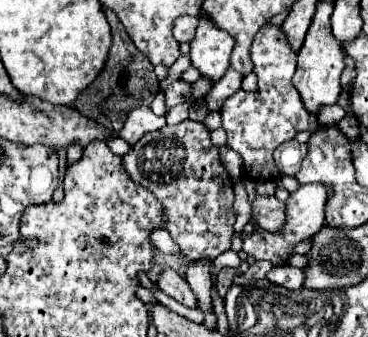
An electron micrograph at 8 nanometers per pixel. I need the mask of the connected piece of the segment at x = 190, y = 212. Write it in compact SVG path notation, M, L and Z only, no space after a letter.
M184 119L178 125L146 133L122 157L122 165L136 183L156 193L164 207L164 229L188 259L214 259L230 249L234 235L232 181L218 157L218 147L210 141L210 131L202 123Z

